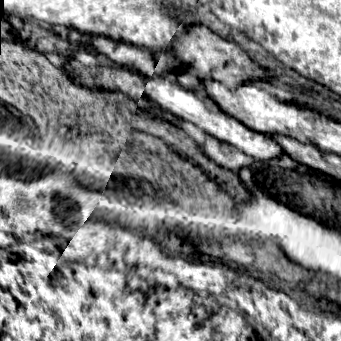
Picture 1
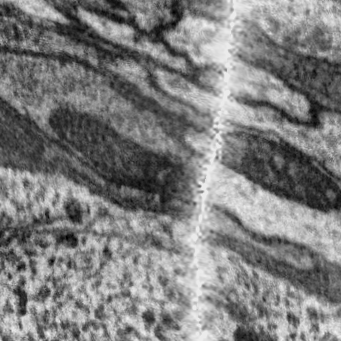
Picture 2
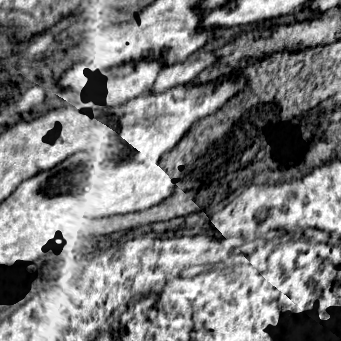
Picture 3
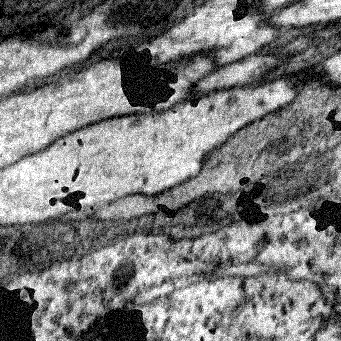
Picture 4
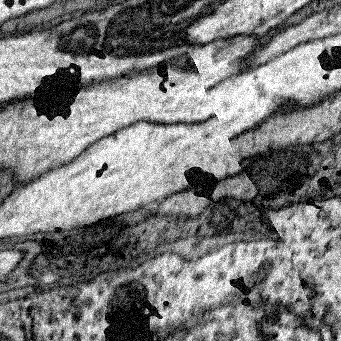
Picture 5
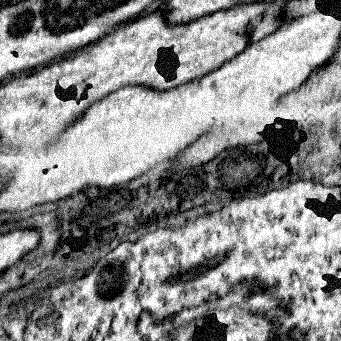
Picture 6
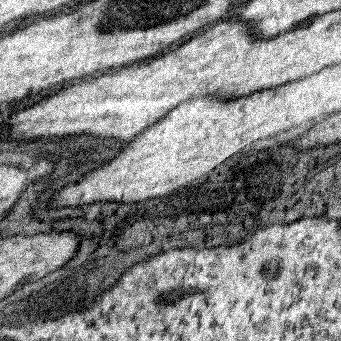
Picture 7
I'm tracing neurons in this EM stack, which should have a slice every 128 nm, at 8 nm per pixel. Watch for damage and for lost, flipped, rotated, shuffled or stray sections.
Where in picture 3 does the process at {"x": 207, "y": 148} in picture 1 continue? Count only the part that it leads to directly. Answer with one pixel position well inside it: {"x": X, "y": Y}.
{"x": 181, "y": 74}

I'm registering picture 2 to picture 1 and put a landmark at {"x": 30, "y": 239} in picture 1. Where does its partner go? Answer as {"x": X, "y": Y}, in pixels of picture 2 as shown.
{"x": 41, "y": 217}

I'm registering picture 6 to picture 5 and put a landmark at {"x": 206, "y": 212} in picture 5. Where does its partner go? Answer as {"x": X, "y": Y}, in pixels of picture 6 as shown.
{"x": 172, "y": 190}

